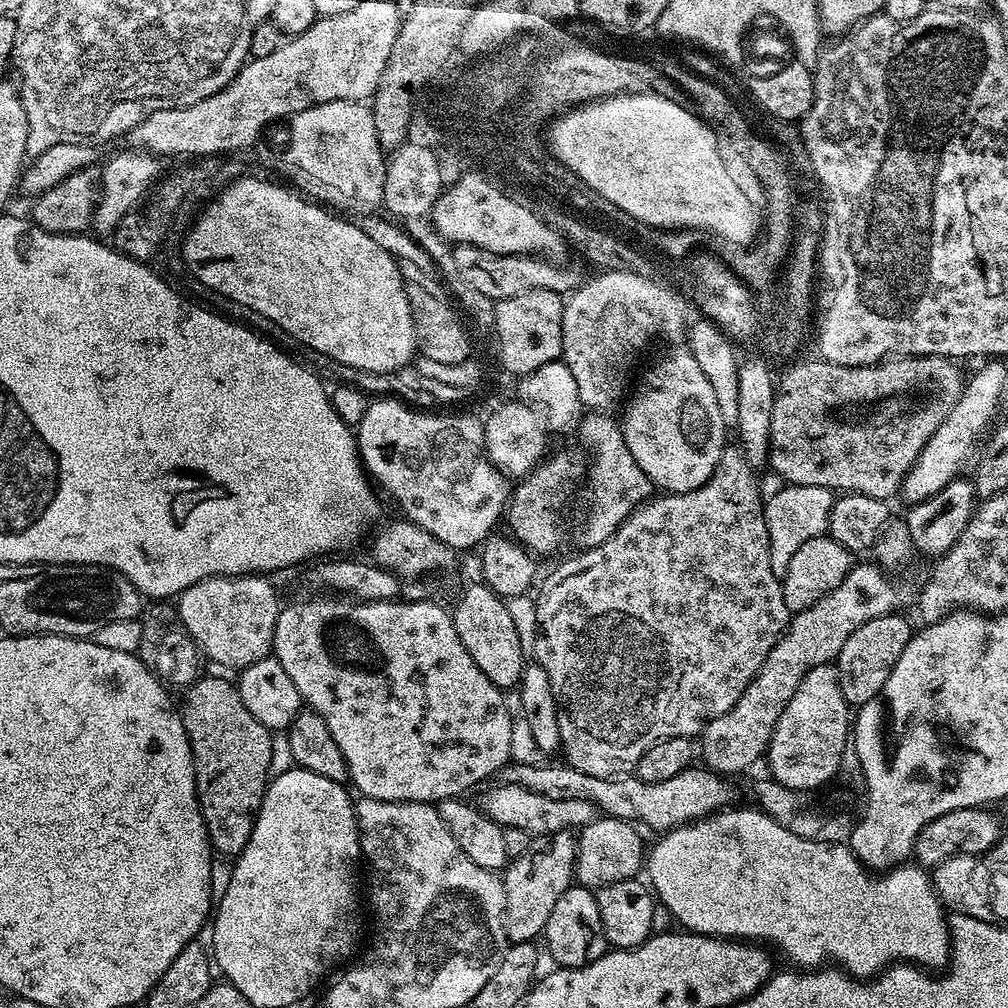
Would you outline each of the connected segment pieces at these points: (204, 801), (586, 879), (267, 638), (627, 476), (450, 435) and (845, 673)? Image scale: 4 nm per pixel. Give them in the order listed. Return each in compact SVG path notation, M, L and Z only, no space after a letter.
M204 674L193 684L187 685L185 692L188 693L184 696L184 705L181 703L178 711L192 747L196 797L206 822L208 839L221 857L235 858L240 855L254 830L256 815L262 806L264 791L268 788L273 733L262 726L262 722L258 722L250 710L246 710L246 702L242 702L239 687L233 681L231 684L220 676Z
M606 815L585 824L576 836L575 883L579 887L595 890L610 882L639 877L646 864L646 843L639 831L641 829L635 823Z
M264 574L212 576L180 593L180 621L207 659L209 656L224 668L239 670L273 655L274 626L282 600L276 597L276 588L268 580Z
M604 410L589 411L580 422L579 434L579 443L586 449L590 463L586 468L588 513L581 518L576 528L576 544L577 549L587 550L614 535L624 519L653 495L654 485L642 466L634 462L634 454L630 454L630 446L626 446L624 429L617 417L615 420L612 414Z
M376 398L371 401L366 410L366 418L362 418L362 422L355 425L356 449L360 451L360 460L364 464L364 471L377 485L388 488L390 495L396 499L396 504L401 508L403 515L409 520L413 520L418 526L422 526L422 530L430 530L430 534L434 534L434 538L438 538L442 542L446 542L446 546L457 550L463 548L475 549L477 546L483 545L488 539L492 528L496 523L501 523L502 517L506 512L506 505L510 499L510 480L504 473L499 472L493 466L492 461L488 459L488 454L484 450L484 425L481 417L476 416L435 416L432 412L415 412L414 409L408 408L405 401L399 398Z
M900 615L874 618L858 626L854 634L842 642L842 650L836 655L834 667L842 686L842 694L850 706L859 706L877 699L886 686L886 678L890 678L890 670L894 670L894 662L902 658L902 650L906 650L914 628L908 625L906 617Z

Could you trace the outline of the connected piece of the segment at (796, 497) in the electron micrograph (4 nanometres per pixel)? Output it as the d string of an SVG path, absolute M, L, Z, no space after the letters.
M788 484L780 486L772 497L767 497L764 505L764 521L770 538L770 566L774 574L784 577L786 566L790 566L790 558L802 547L802 542L810 542L810 538L825 535L828 530L828 519L832 509L834 492L831 488L822 486L802 486Z

